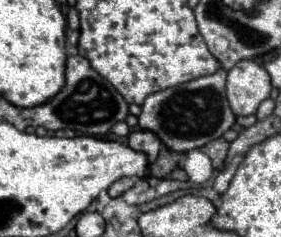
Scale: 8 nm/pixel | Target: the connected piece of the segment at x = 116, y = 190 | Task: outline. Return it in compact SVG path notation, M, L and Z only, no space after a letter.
M125 177L125 179L115 181L115 183L109 187L109 195L111 195L111 197L121 197L127 189L133 187L133 183L135 183L135 179L131 179L131 177Z

